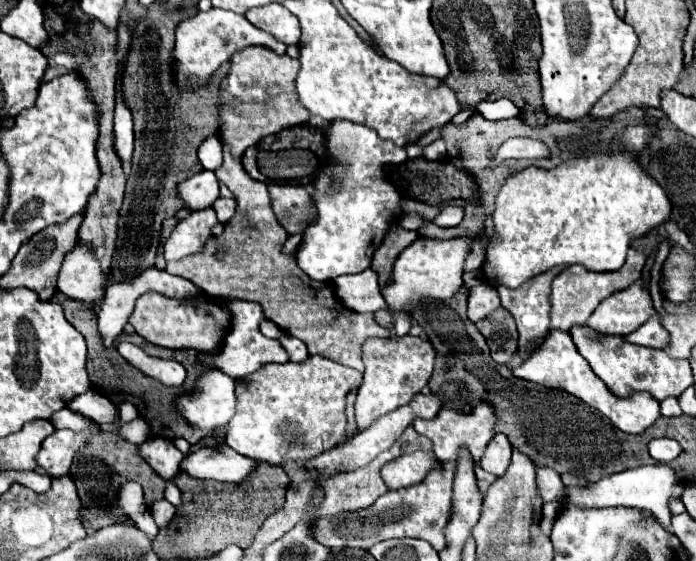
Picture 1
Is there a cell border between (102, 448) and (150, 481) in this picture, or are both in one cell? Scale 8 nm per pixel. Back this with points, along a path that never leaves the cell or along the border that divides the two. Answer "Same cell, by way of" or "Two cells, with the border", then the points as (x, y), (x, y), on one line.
Same cell, by way of (121, 456)

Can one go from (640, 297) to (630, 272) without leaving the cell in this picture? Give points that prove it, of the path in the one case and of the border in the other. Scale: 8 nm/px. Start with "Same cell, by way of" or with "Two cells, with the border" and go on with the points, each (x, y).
Two cells, with the border (588, 322), (592, 312), (604, 298), (608, 298), (608, 296), (620, 292), (620, 290), (628, 289), (641, 278)

